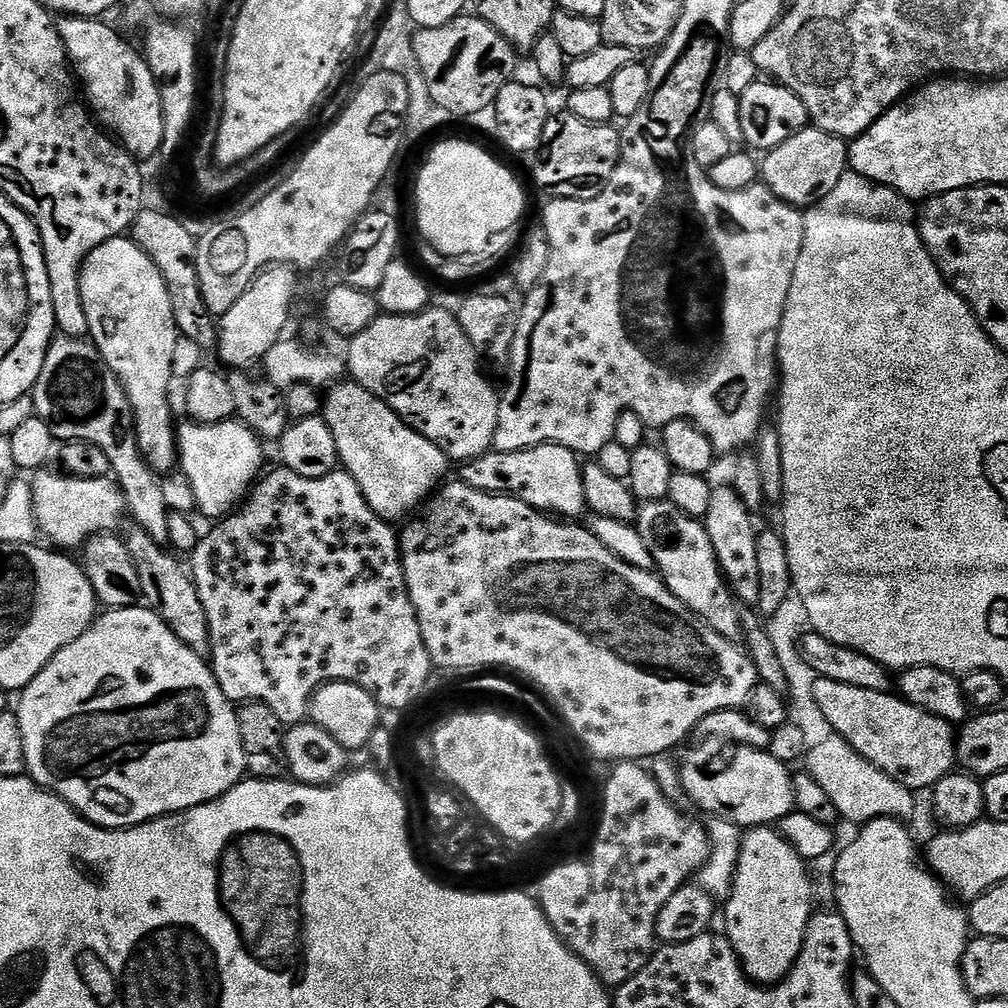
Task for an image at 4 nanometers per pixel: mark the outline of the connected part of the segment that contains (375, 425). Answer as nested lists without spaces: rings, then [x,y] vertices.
[[[355,382],[344,383],[333,383],[322,400],[322,415],[334,434],[339,463],[358,482],[366,502],[382,519],[403,521],[404,512],[419,509],[441,487],[450,461],[441,448],[414,431],[370,390]]]

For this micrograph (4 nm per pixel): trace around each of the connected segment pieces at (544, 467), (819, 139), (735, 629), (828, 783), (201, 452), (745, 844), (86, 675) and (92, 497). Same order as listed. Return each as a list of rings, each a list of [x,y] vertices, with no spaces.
[[[540,444],[517,452],[490,450],[463,465],[459,479],[474,490],[495,492],[497,496],[513,496],[531,508],[539,508],[560,518],[580,518],[588,503],[584,493],[584,473],[577,453],[561,444]]]
[[[815,126],[802,129],[794,138],[786,138],[782,146],[774,146],[762,160],[762,183],[778,198],[795,208],[807,210],[817,204],[849,171],[848,144],[841,138]]]
[[[667,498],[641,503],[634,523],[638,534],[642,534],[642,542],[650,546],[650,554],[656,563],[655,571],[670,590],[670,594],[674,594],[674,598],[678,598],[678,602],[686,605],[699,620],[705,620],[715,632],[722,634],[722,638],[739,641],[742,636],[740,631],[742,608],[733,596],[727,580],[724,579],[723,572],[720,571],[720,563],[710,542],[710,534],[704,529],[703,523],[697,517],[688,516],[682,510],[678,510],[678,506],[674,506]]]
[[[828,734],[825,740],[811,745],[806,753],[806,771],[826,790],[826,795],[838,806],[838,814],[845,821],[863,826],[883,816],[891,816],[894,820],[907,821],[908,816],[916,812],[916,800],[913,789],[902,786],[890,774],[878,770],[858,750],[854,750],[835,734]]]
[[[236,418],[217,424],[187,423],[181,423],[178,428],[179,467],[186,478],[190,478],[190,486],[194,486],[199,515],[223,518],[247,497],[254,481],[261,475],[265,445]]]
[[[775,827],[749,828],[740,841],[740,857],[732,879],[732,891],[722,908],[724,928],[744,973],[761,986],[771,986],[783,980],[796,964],[798,954],[804,948],[808,923],[814,911],[812,905],[812,880],[808,877],[809,865],[786,842],[786,838]]]
[[[147,606],[105,611],[91,628],[84,631],[82,638],[70,642],[70,646],[54,654],[52,661],[22,689],[18,699],[20,708],[18,707],[16,717],[22,726],[22,746],[26,746],[27,775],[41,788],[55,792],[84,819],[100,828],[133,828],[135,824],[144,824],[147,820],[156,820],[160,816],[170,816],[174,812],[185,812],[194,806],[209,804],[211,800],[225,796],[230,789],[245,779],[248,772],[246,750],[242,750],[242,734],[238,730],[236,708],[233,701],[228,700],[226,694],[222,694],[209,661],[194,654],[194,650],[183,644],[174,634],[174,630],[170,630],[159,611]]]
[[[52,466],[35,469],[30,476],[34,518],[41,537],[49,536],[60,550],[83,549],[91,536],[103,532],[115,533],[116,527],[126,520],[124,495],[115,479],[108,476],[88,478],[74,476],[63,470],[55,472]]]

